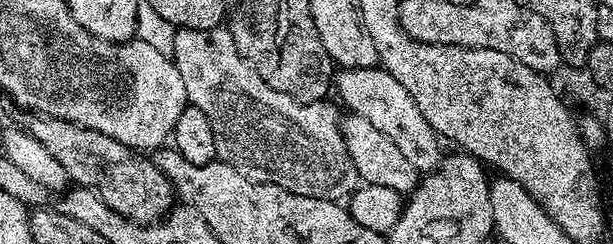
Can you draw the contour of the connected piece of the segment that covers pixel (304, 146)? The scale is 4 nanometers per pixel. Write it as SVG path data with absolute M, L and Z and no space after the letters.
M220 26L210 28L209 30L197 30L196 28L178 29L175 33L173 59L177 68L181 70L181 78L185 78L185 90L187 91L190 107L205 110L205 114L213 126L213 130L215 131L215 155L222 163L233 166L238 172L245 174L251 180L265 182L273 186L281 186L293 194L301 194L309 198L321 198L322 200L334 200L339 202L344 198L350 197L351 193L360 187L361 181L353 164L353 158L349 156L349 150L345 146L345 138L343 137L343 129L341 127L340 109L338 107L335 109L333 105L327 104L328 102L324 102L323 100L312 100L310 102L295 100L289 94L278 92L273 86L269 86L269 82L265 82L265 78L261 78L261 74L254 66L239 53L239 47L233 38L230 27Z

